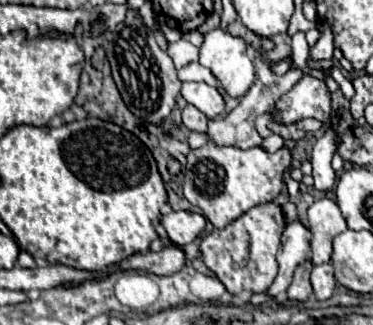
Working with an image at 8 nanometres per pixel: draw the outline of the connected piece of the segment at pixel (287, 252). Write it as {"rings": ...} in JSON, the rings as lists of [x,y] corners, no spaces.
{"rings":[[[298,221],[286,225],[282,235],[282,245],[278,251],[280,269],[274,283],[268,287],[268,295],[272,299],[276,299],[280,293],[288,289],[288,285],[292,283],[294,269],[306,259],[308,251],[310,251],[310,231]]]}

